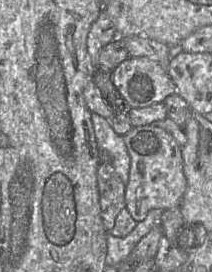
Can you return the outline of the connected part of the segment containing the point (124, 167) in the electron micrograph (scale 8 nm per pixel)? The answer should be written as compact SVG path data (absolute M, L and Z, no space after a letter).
M92 113L91 121L92 121L95 137L96 137L97 146L100 152L103 155L105 155L108 159L102 161L110 161L113 168L117 172L118 176L126 186L129 179L130 156L127 151L123 136L120 136L117 133L115 133L115 131L112 129L111 122L109 119L106 119L96 113Z

